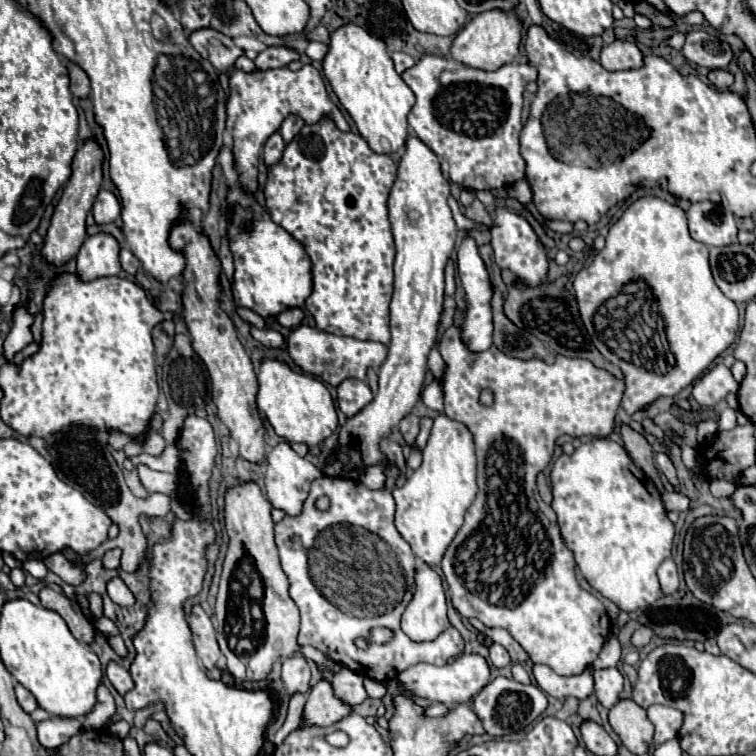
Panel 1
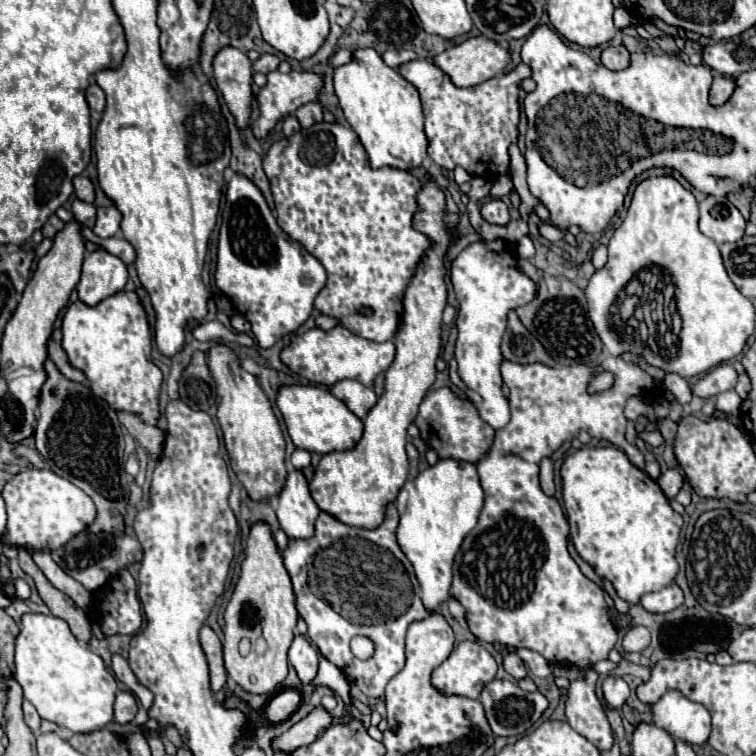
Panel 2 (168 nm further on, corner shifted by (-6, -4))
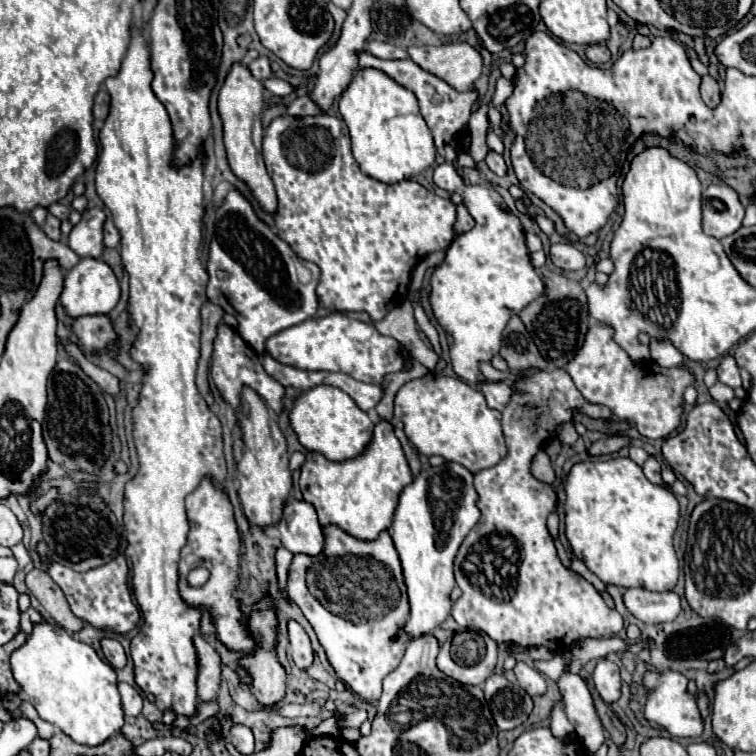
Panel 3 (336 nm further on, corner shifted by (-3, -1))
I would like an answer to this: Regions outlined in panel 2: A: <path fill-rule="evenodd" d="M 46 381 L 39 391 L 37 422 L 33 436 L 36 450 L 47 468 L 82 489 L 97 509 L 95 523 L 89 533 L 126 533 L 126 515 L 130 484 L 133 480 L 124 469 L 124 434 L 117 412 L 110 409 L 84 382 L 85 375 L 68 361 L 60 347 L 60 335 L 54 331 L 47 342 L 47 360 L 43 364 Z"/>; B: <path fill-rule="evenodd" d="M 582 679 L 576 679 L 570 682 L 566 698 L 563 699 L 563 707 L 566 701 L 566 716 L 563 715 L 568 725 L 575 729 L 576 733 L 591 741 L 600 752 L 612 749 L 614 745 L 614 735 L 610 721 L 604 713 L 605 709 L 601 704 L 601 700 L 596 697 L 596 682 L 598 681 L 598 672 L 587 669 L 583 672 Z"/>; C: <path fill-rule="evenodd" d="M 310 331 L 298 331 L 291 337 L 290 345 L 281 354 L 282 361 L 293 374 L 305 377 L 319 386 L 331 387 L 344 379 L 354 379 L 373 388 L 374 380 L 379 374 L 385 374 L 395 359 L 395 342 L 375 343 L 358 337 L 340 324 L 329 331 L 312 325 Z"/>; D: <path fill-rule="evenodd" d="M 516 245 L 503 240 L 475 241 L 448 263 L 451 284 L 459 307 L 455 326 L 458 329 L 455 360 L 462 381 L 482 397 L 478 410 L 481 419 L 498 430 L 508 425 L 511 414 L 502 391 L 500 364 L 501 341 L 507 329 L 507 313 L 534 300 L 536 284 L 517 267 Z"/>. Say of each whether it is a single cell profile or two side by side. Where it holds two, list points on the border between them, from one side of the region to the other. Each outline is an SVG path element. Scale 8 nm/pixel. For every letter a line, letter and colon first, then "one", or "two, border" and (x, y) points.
A: two, border (47, 359), (49, 358), (53, 365), (68, 379), (83, 381)
B: one
C: one
D: one

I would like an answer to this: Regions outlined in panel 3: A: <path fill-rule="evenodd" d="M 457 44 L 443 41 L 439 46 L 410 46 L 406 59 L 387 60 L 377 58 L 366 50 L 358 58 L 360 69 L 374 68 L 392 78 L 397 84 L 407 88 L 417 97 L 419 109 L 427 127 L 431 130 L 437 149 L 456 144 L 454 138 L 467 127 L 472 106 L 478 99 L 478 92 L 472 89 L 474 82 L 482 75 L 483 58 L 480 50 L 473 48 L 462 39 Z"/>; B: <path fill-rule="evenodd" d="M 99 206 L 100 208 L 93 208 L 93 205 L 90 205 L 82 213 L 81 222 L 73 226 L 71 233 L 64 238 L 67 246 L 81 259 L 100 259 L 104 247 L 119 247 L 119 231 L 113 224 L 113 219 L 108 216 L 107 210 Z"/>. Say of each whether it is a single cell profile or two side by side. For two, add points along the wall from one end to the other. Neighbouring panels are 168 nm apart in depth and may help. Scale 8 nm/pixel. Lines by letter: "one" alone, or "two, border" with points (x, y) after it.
A: two, border (408, 58), (410, 57), (421, 68), (437, 75), (458, 91), (472, 89)
B: two, border (107, 215), (102, 224), (102, 242), (104, 246)

